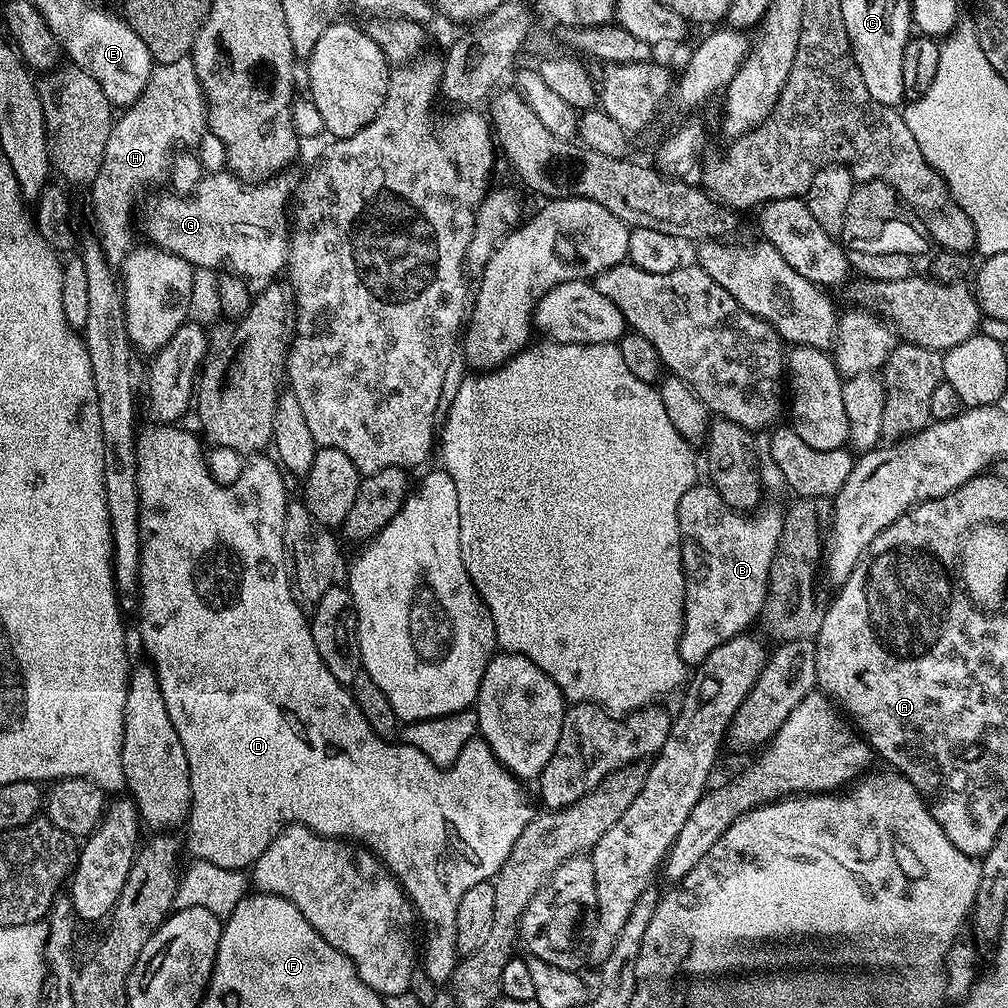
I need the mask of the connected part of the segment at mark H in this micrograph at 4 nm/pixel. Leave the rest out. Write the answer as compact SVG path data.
M191 55L178 58L178 62L156 64L144 93L115 117L110 138L106 138L102 166L98 166L98 174L90 185L92 216L96 219L94 235L109 264L123 265L134 247L132 211L136 203L137 208L141 203L140 195L155 184L164 184L169 179L169 168L178 146L199 145L207 128L208 102L204 99Z

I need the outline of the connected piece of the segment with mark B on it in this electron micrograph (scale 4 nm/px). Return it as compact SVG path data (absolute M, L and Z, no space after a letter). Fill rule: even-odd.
M698 482L678 502L678 526L680 527L680 557L684 567L684 625L680 635L680 657L685 665L702 663L710 650L718 650L722 642L747 633L752 623L764 611L764 599L768 597L770 562L774 562L776 547L782 536L784 512L765 503L751 514L737 512L721 498L711 483Z

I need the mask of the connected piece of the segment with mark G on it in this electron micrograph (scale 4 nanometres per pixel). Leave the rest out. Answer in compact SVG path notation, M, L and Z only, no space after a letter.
M223 170L211 178L204 178L190 198L177 194L169 195L160 196L148 205L143 205L144 232L148 235L145 237L156 247L165 248L167 252L180 256L196 270L216 268L219 264L225 264L232 271L229 273L248 282L268 282L279 277L276 276L279 272L281 275L285 271L290 239L290 201L294 196L294 180L292 184L288 174L271 176L263 182L249 182Z

